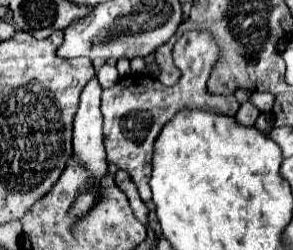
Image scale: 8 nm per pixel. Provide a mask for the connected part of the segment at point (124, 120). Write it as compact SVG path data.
M192 30L178 38L174 44L174 64L182 72L182 78L176 86L164 86L156 78L146 74L130 74L118 80L118 84L106 88L102 92L102 116L104 116L104 148L108 154L108 164L130 174L134 180L140 198L150 202L150 170L152 170L152 154L154 140L162 132L162 128L178 114L182 108L206 110L220 116L234 116L238 112L238 102L234 96L210 96L206 90L206 82L210 78L212 68L220 60L220 48L214 36L206 30Z

